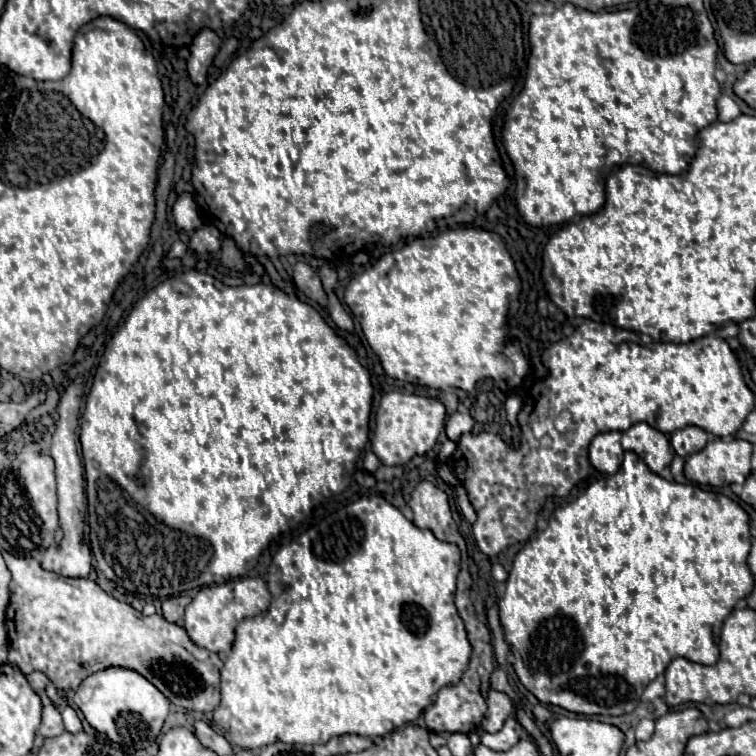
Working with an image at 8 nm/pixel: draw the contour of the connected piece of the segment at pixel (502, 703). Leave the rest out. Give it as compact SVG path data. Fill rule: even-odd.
M491 689L489 697L487 697L487 713L483 717L481 727L487 733L495 733L503 727L503 723L507 721L507 717L511 713L513 713L513 701L507 697L507 693Z

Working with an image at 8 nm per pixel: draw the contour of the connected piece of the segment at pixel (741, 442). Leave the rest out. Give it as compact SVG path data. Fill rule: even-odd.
M715 439L709 441L699 453L687 457L685 463L685 477L699 485L709 487L725 487L733 483L743 483L745 477L751 473L751 451L753 445L745 439Z

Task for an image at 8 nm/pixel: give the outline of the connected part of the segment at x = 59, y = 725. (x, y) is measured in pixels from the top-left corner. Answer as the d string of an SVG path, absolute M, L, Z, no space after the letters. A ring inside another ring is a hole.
M53 703L43 705L43 719L41 719L39 733L43 737L57 737L63 731L65 731L65 725L63 725L63 719L61 719L59 709Z

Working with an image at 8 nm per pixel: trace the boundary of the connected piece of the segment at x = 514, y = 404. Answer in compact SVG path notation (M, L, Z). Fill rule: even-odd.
M517 395L507 397L507 403L505 403L505 409L507 409L507 421L509 421L509 425L511 425L513 429L517 427L517 415L519 415L521 407L523 407L523 401L521 401Z

